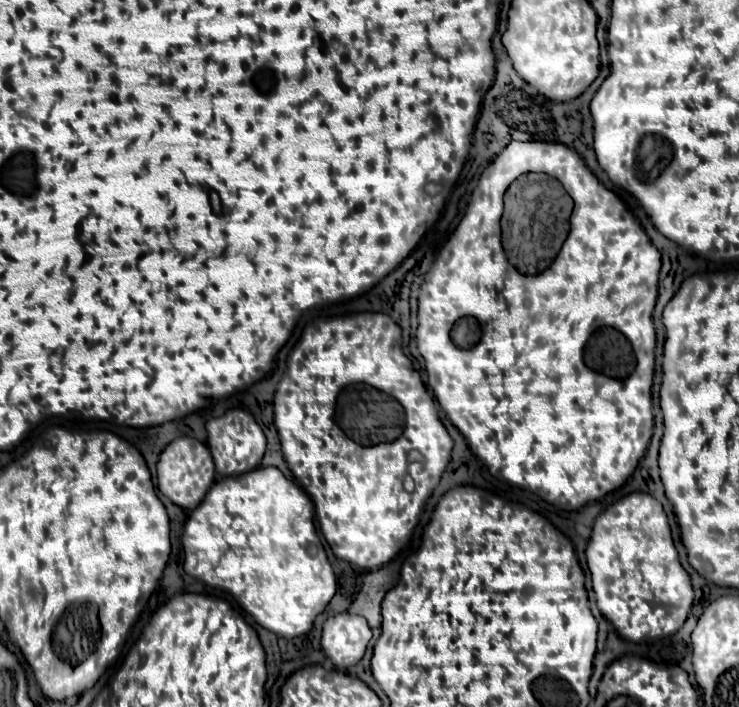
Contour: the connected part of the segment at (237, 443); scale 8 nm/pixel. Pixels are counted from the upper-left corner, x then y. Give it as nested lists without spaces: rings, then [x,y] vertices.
[[[230,409],[222,417],[210,419],[206,423],[206,431],[208,431],[208,447],[214,457],[216,471],[220,475],[224,475],[224,477],[242,475],[242,473],[248,473],[248,471],[254,471],[256,467],[260,467],[260,461],[266,451],[266,437],[264,437],[264,431],[260,429],[260,425],[256,423],[256,419],[248,411]]]

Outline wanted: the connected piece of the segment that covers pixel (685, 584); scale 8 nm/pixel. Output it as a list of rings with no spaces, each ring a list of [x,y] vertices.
[[[630,493],[610,505],[604,513],[600,513],[586,547],[586,559],[592,575],[592,587],[596,593],[598,609],[616,627],[620,637],[634,643],[642,639],[668,637],[674,635],[688,619],[688,613],[694,603],[694,589],[688,573],[678,561],[678,551],[672,541],[672,531],[664,507],[652,495]]]

